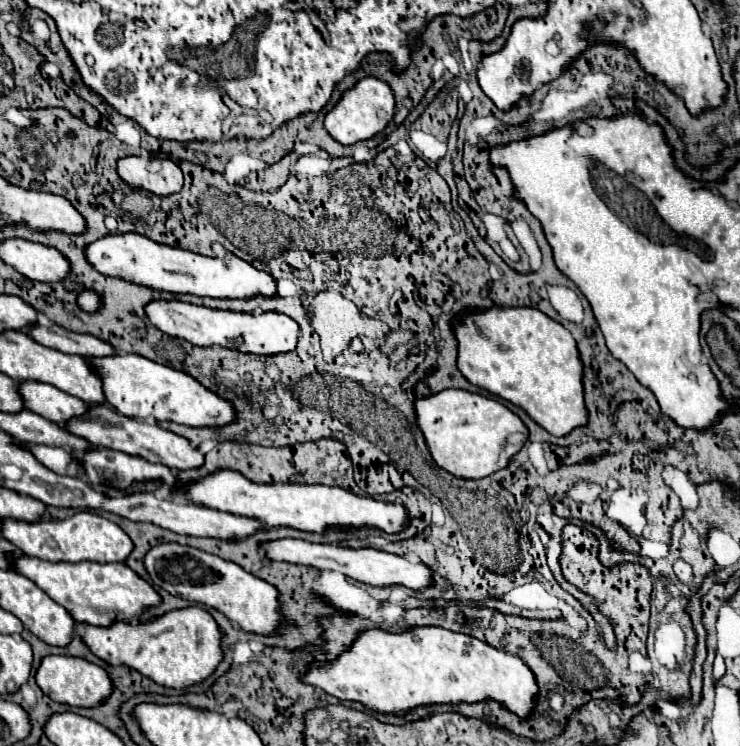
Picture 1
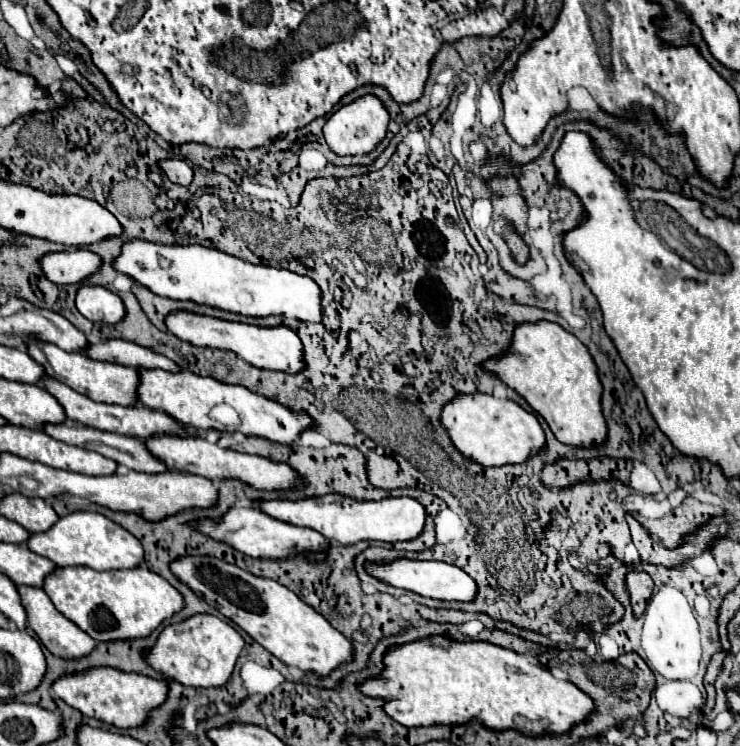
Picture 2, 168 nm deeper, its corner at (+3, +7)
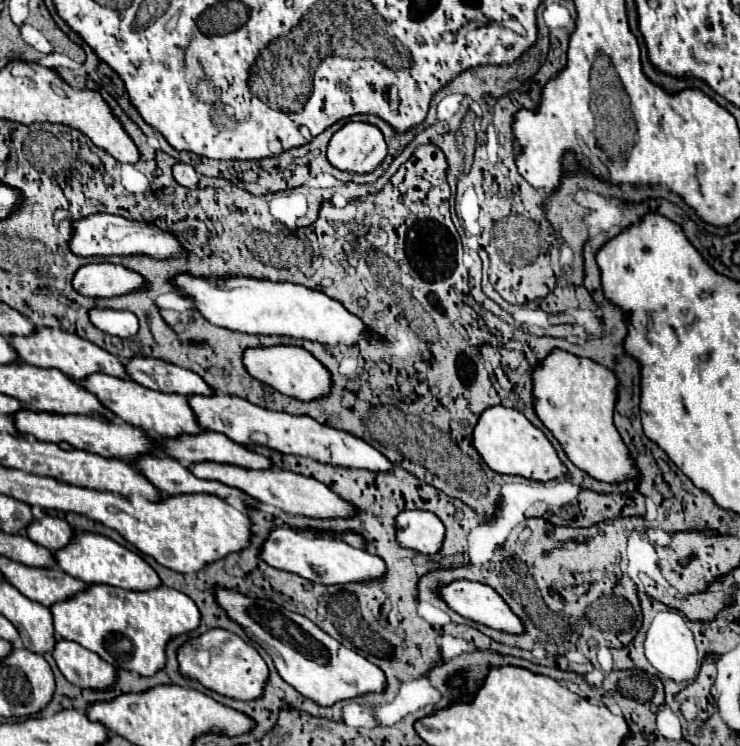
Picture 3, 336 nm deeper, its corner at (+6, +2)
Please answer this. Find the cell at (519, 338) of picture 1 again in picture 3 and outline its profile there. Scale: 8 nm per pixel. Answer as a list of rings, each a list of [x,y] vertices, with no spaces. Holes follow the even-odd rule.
[[[554,348],[532,368],[532,402],[542,424],[562,444],[566,456],[592,478],[622,482],[636,476],[620,434],[614,428],[614,372],[606,366]]]

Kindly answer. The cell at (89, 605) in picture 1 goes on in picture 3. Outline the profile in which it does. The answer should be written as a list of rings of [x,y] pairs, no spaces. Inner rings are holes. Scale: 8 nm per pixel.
[[[88,584],[86,590],[50,606],[54,630],[60,638],[74,640],[100,654],[108,664],[130,672],[152,676],[164,666],[164,648],[172,636],[190,632],[200,622],[196,604],[182,592],[158,586],[144,592],[106,584]]]

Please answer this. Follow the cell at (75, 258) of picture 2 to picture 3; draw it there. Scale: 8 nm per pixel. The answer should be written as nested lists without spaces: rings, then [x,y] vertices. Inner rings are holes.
[[[96,262],[80,266],[72,276],[72,288],[84,296],[118,296],[126,292],[134,292],[144,286],[142,276],[126,270],[120,264],[112,262]]]

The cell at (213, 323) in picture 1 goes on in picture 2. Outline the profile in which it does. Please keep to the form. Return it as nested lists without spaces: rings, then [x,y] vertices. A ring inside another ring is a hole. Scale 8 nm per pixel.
[[[175,311],[167,315],[165,319],[167,329],[179,337],[181,341],[187,341],[195,347],[211,347],[211,349],[227,349],[237,353],[243,361],[247,361],[253,367],[259,369],[269,369],[269,371],[283,371],[283,373],[301,373],[307,365],[303,361],[303,343],[297,337],[295,331],[289,327],[255,327],[255,325],[245,325],[245,323],[231,323],[207,315],[195,315],[187,311]]]

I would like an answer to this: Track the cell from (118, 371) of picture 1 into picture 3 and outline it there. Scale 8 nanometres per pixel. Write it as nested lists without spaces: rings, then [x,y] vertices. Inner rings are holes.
[[[192,394],[192,396],[188,396],[188,404],[202,430],[222,432],[238,444],[268,446],[272,450],[278,450],[280,454],[308,456],[312,460],[318,460],[324,464],[346,466],[346,468],[366,468],[372,472],[382,472],[382,470],[394,468],[388,462],[388,458],[384,458],[378,450],[374,450],[364,440],[360,440],[348,432],[324,426],[310,416],[292,416],[288,412],[268,410],[268,408],[248,402],[246,398],[228,396],[228,394],[212,394],[212,396]]]

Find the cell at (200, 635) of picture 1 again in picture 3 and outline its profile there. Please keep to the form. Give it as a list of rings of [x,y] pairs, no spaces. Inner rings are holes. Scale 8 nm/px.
[[[212,628],[200,634],[200,638],[188,640],[184,646],[178,648],[176,658],[178,658],[178,670],[184,678],[198,680],[204,688],[228,698],[254,700],[262,694],[264,682],[268,678],[268,666],[260,658],[260,654],[240,636],[222,628]]]

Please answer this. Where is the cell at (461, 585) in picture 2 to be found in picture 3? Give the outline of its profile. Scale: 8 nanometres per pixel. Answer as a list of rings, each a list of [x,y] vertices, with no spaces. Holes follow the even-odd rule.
[[[454,580],[438,586],[438,596],[446,606],[464,618],[486,624],[510,634],[522,632],[522,622],[508,604],[486,584],[472,580]]]

